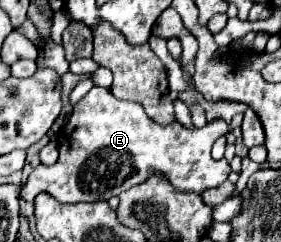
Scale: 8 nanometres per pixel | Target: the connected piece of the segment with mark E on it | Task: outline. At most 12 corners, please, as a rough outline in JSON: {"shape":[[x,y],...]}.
{"shape":[[93,86],[37,166],[27,202],[99,202],[165,176],[203,194],[231,172],[227,132],[167,126]]}

